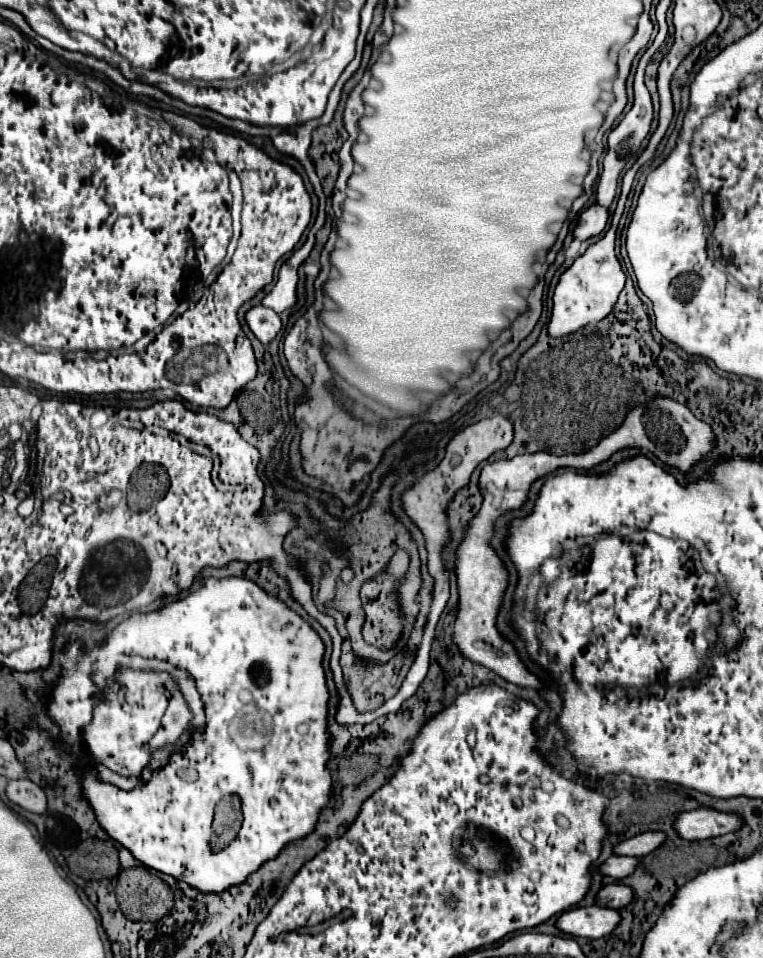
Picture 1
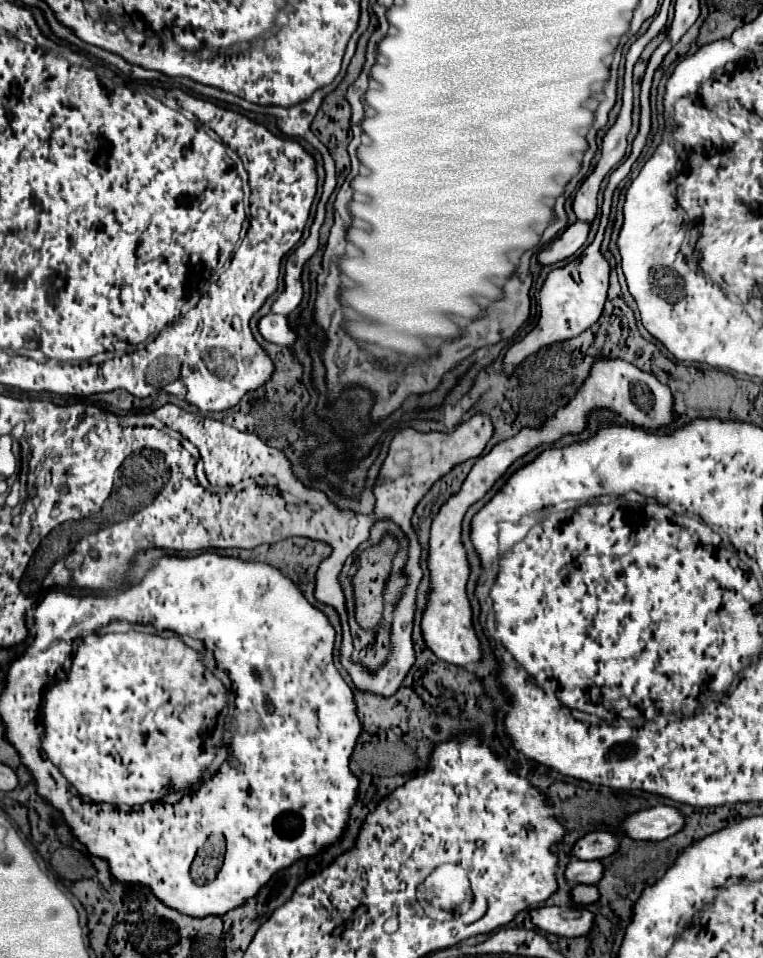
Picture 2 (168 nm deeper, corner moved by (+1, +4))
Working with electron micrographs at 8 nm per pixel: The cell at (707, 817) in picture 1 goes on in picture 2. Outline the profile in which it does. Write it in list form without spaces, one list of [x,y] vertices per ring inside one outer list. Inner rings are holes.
[[[657,805],[639,813],[633,813],[621,825],[623,833],[633,839],[647,839],[647,841],[663,841],[673,833],[679,833],[685,827],[685,817],[681,811],[669,805]]]

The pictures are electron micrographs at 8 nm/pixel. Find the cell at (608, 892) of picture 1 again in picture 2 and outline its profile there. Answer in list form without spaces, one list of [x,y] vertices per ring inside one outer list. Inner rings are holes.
[[[575,885],[573,887],[573,901],[577,905],[591,905],[593,901],[597,901],[597,897],[601,897],[601,893],[597,893],[597,885]]]

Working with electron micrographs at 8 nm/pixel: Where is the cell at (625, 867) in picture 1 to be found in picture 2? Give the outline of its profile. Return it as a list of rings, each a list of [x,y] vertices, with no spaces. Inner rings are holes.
[[[575,859],[567,865],[565,877],[567,881],[573,883],[587,883],[587,885],[597,885],[597,881],[601,881],[601,873],[603,873],[603,865],[601,861],[581,861]]]

